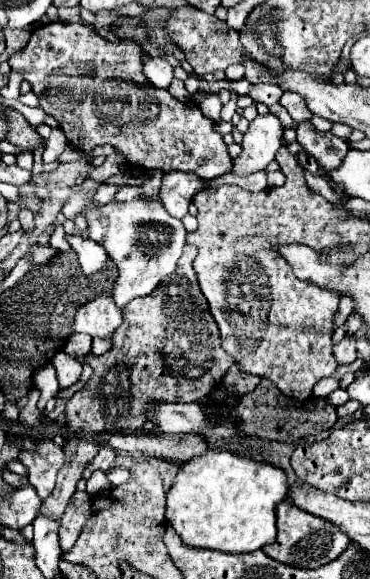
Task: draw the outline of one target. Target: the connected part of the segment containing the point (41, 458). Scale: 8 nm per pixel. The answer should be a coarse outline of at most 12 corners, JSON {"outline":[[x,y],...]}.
{"outline":[[40,440],[20,450],[30,484],[46,500],[66,464],[62,446]]}

